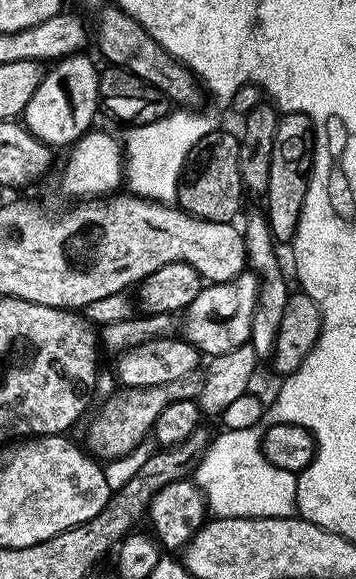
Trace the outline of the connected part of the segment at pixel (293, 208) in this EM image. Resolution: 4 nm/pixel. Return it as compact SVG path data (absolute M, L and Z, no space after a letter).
M300 111L286 112L280 118L277 133L273 137L273 161L269 161L269 189L265 193L265 218L271 230L271 238L276 244L290 244L295 238L305 205L307 181L311 177L314 153L315 127L311 118Z

